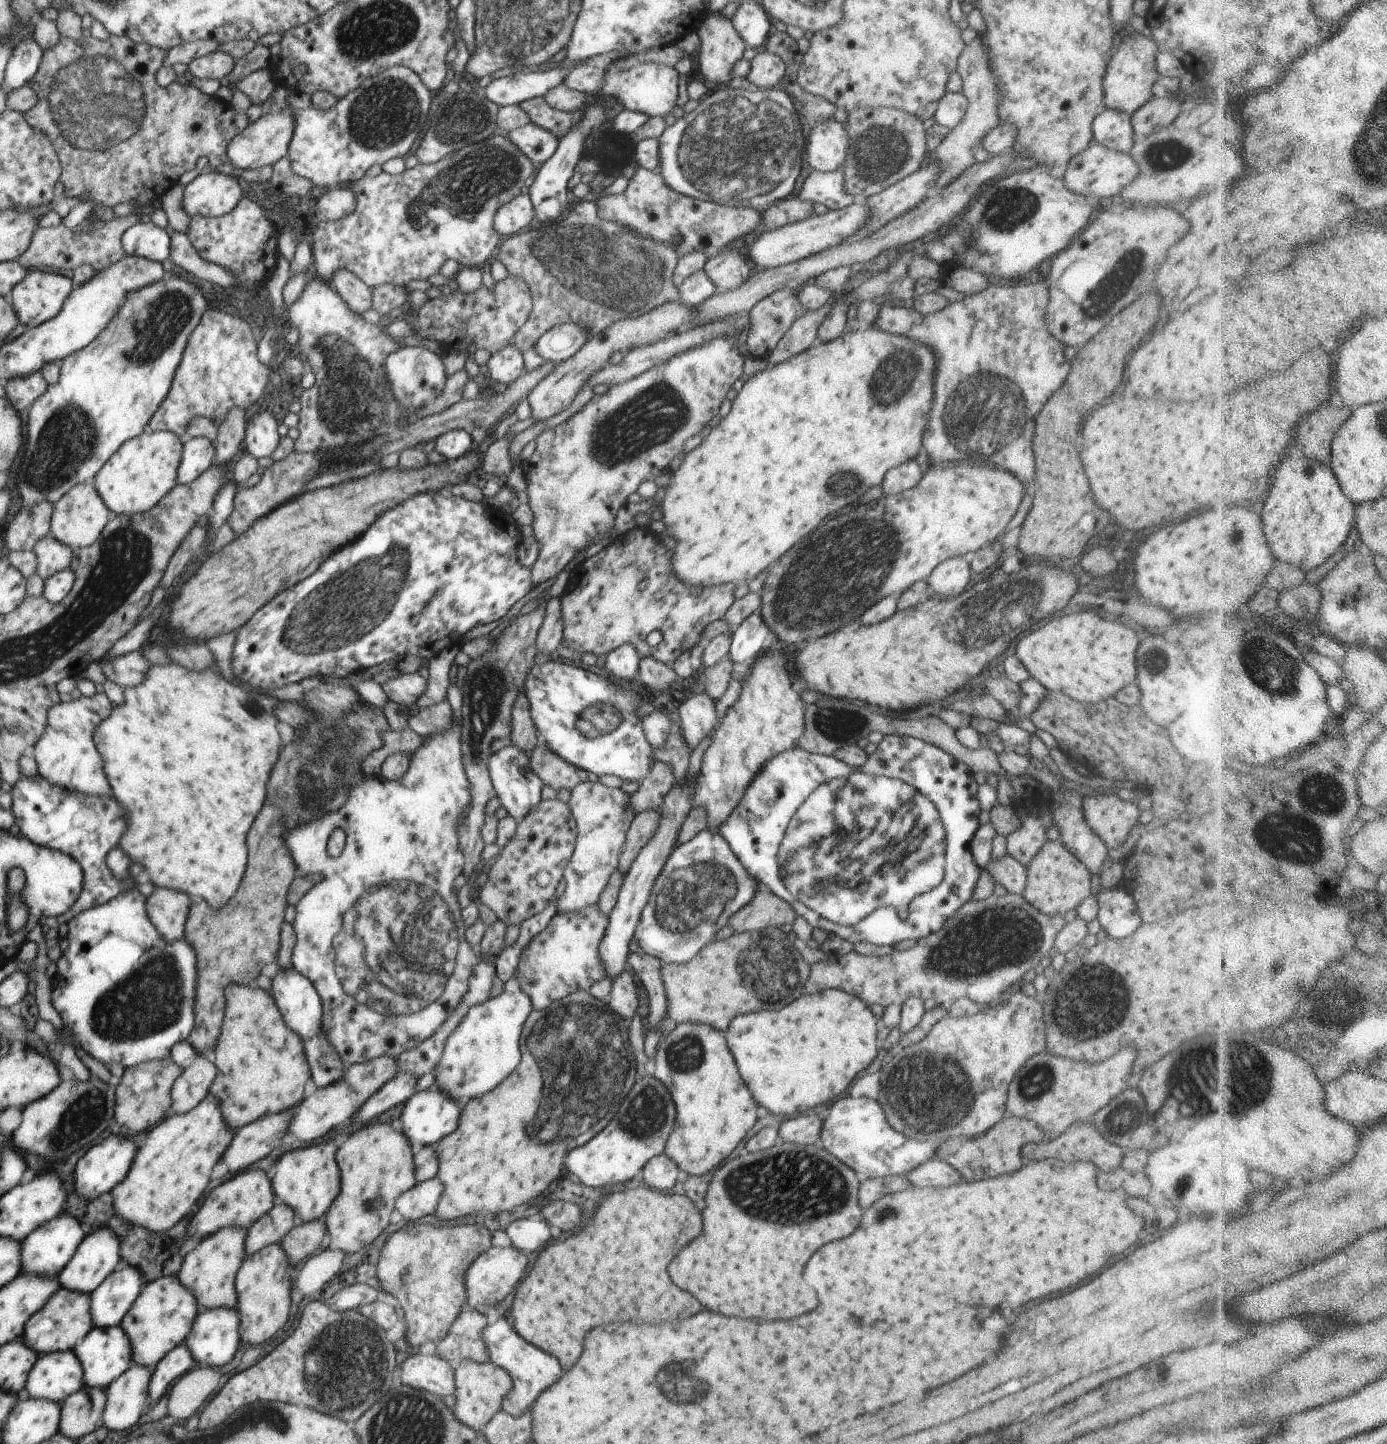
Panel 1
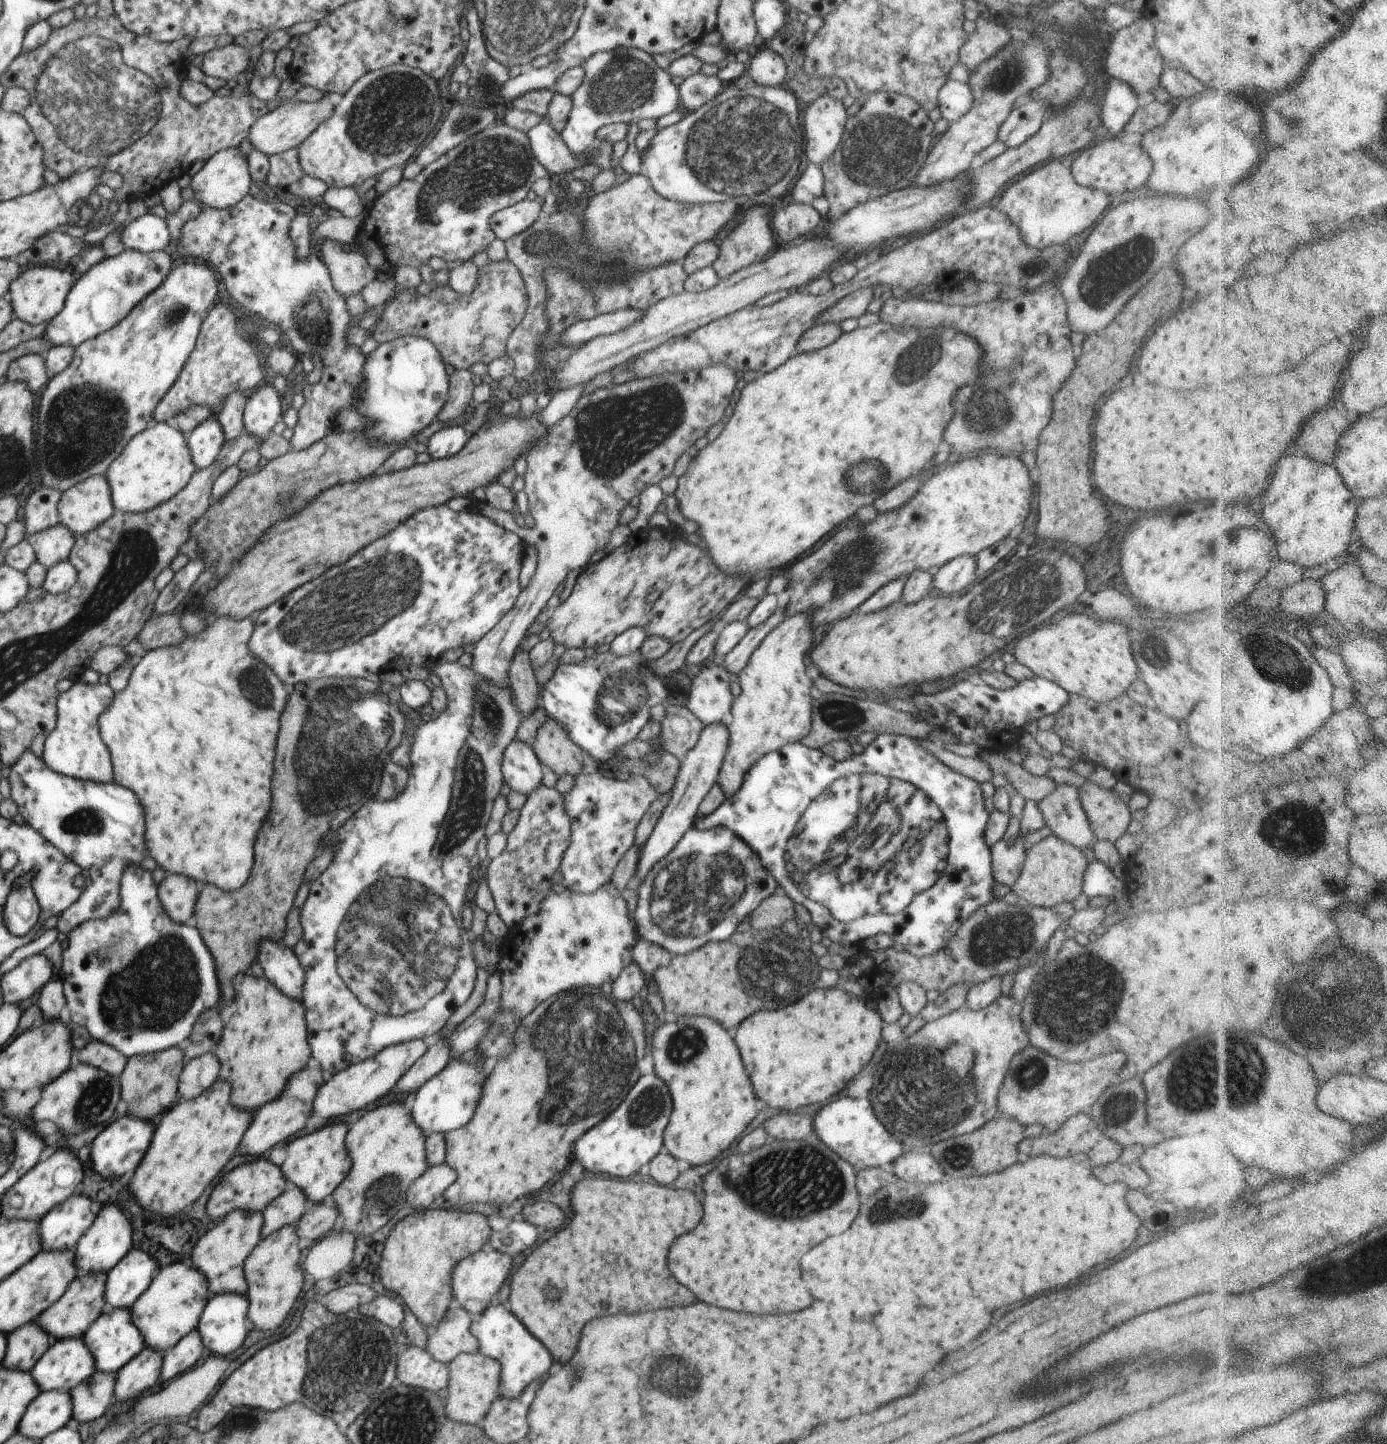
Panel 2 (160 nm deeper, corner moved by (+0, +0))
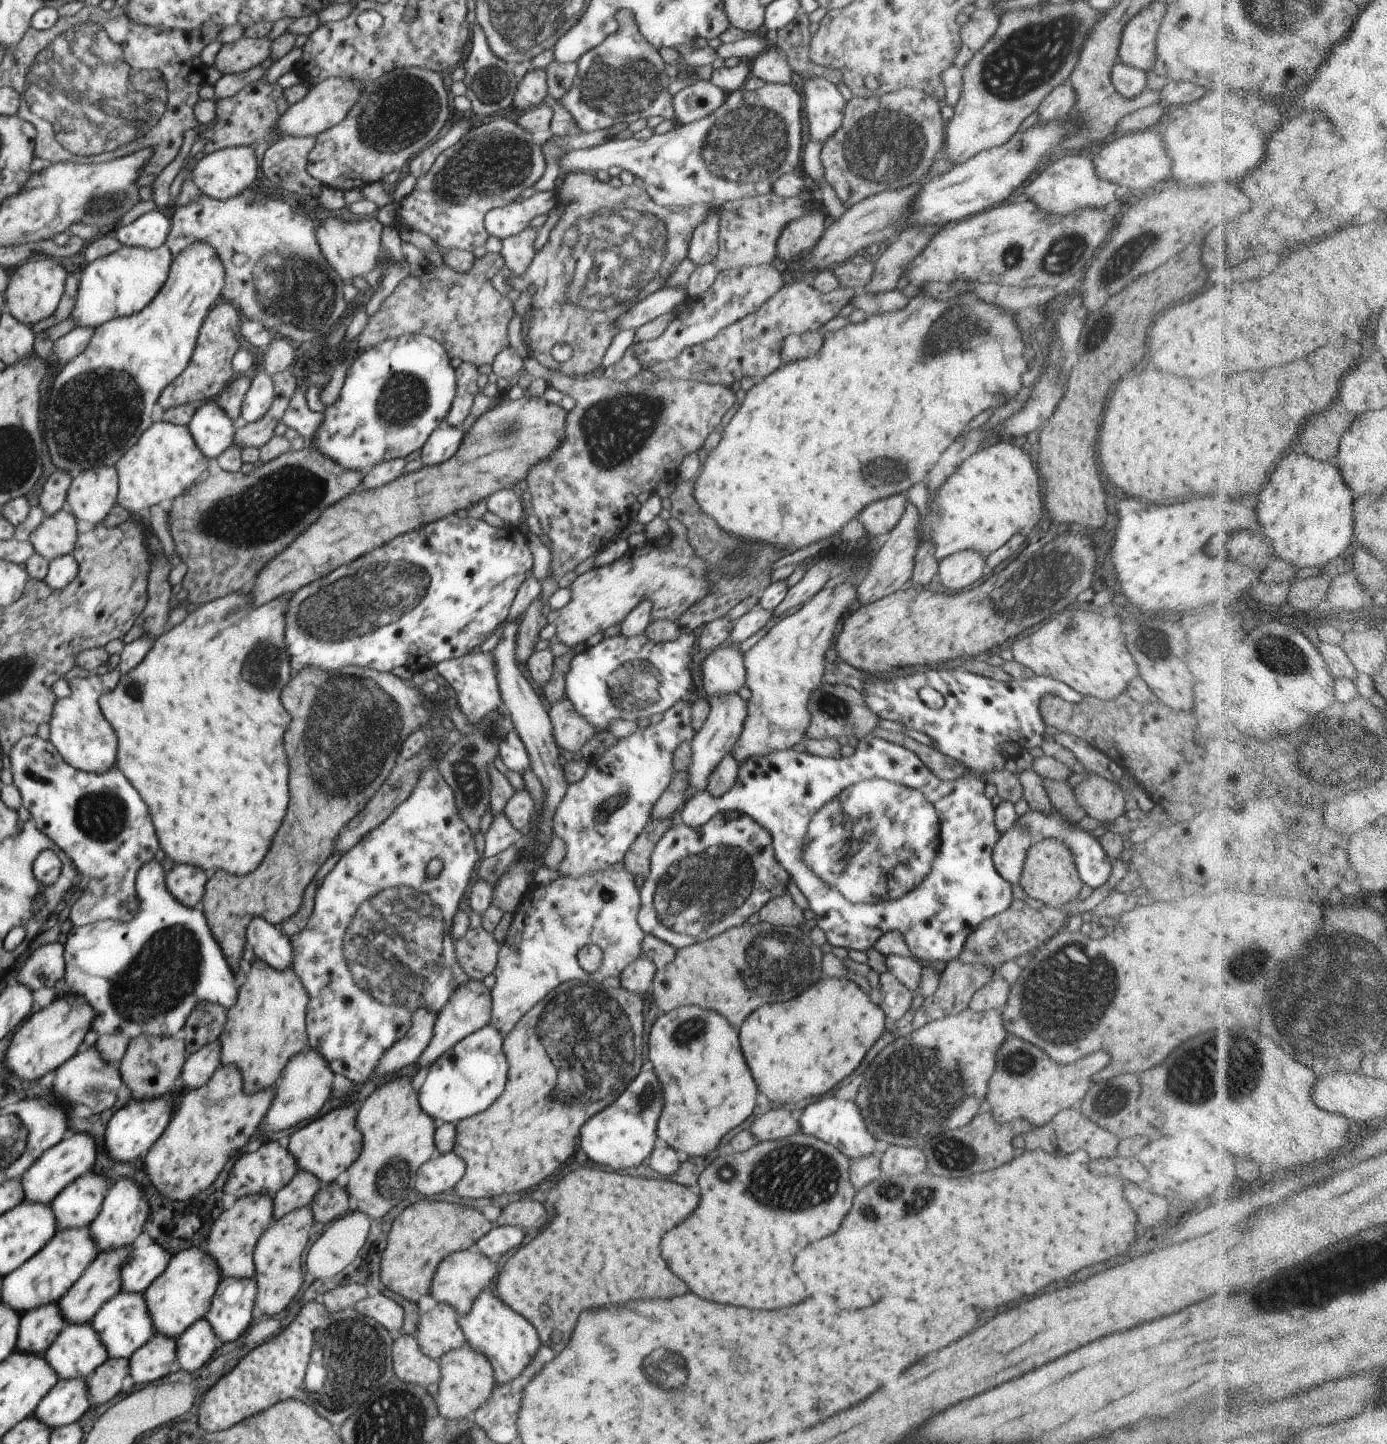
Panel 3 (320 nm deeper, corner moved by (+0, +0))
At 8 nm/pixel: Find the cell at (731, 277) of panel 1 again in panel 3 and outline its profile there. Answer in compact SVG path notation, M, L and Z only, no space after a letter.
M774 192L764 196L744 197L723 204L719 218L719 253L714 266L723 271L734 267L775 263L777 240L783 228L806 214L808 196L781 197Z

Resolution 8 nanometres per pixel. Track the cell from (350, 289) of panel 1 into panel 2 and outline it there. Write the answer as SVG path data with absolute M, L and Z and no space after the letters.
M325 239L321 245L322 260L328 267L332 284L344 298L352 296L352 294L361 294L363 288L376 279L376 272L369 265L369 260L363 250L360 247L353 249L351 244Z

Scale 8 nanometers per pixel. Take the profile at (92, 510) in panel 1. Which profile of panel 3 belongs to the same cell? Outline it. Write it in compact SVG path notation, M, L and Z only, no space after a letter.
M115 465L87 468L73 481L67 492L66 508L80 520L98 525L116 504L119 478Z

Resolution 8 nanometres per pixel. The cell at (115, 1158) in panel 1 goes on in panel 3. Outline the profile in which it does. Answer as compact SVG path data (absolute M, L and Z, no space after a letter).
M171 1094L164 1097L154 1097L150 1100L135 1100L124 1105L115 1112L108 1121L106 1128L106 1152L111 1159L120 1162L130 1162L138 1160L146 1148L152 1148L154 1142L162 1136L164 1129L168 1126L175 1112Z

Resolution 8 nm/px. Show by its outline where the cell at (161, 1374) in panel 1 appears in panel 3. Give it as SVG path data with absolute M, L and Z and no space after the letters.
M205 1316L178 1336L176 1342L178 1362L176 1368L186 1372L194 1372L206 1367L214 1352L221 1346L220 1340Z

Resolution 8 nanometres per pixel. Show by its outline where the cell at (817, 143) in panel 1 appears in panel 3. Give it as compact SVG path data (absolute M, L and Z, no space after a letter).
M814 73L804 80L802 92L810 139L821 142L823 146L840 128L847 101L837 86L820 73Z

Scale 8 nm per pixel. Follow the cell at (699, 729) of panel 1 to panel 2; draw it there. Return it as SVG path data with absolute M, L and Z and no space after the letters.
M710 663L704 664L698 675L693 678L687 707L706 725L722 720L722 716L731 710L733 703L732 692L730 691L732 673L723 665Z

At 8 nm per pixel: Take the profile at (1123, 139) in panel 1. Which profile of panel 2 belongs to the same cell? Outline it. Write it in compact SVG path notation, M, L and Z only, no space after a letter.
M1110 79L1105 90L1101 119L1109 137L1116 136L1139 109L1136 90L1118 79Z

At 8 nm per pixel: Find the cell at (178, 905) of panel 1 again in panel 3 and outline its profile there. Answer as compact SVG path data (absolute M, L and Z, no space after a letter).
M180 864L165 873L167 889L187 907L200 905L206 891L209 874L200 868Z

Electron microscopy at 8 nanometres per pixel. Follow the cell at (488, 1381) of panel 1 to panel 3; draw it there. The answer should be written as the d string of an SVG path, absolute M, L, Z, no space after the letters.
M468 1345L445 1352L437 1361L441 1372L439 1395L435 1400L439 1413L452 1420L472 1417L473 1412L487 1401L495 1386L490 1361Z

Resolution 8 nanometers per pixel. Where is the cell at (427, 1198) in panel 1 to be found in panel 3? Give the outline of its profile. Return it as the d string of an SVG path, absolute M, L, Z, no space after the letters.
M453 1150L437 1153L418 1169L414 1188L427 1198L434 1198L442 1192L448 1193L460 1182L466 1167L465 1160Z

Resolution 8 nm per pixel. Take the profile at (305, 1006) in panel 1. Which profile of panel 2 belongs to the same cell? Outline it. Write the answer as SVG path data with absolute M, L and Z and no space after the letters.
M262 939L257 954L265 977L280 992L302 1001L305 974L293 949L282 942Z

